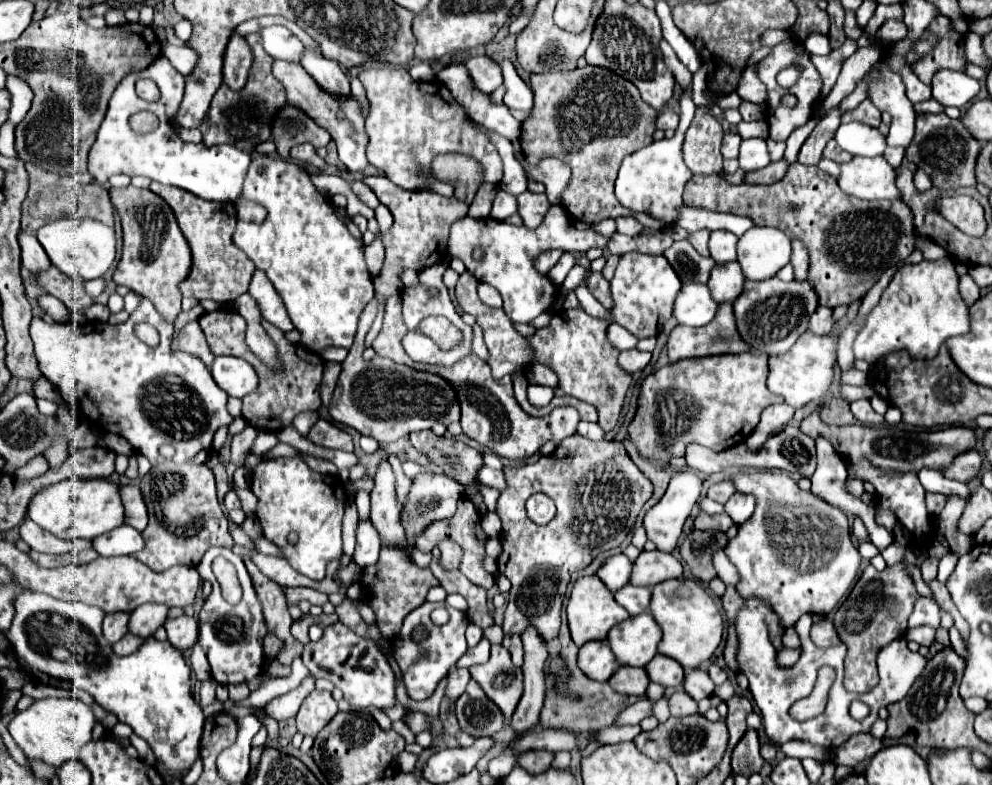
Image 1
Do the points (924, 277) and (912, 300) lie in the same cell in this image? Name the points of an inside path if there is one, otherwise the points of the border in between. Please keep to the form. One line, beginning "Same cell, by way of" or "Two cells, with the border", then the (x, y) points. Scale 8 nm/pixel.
Same cell, by way of (912, 288)

